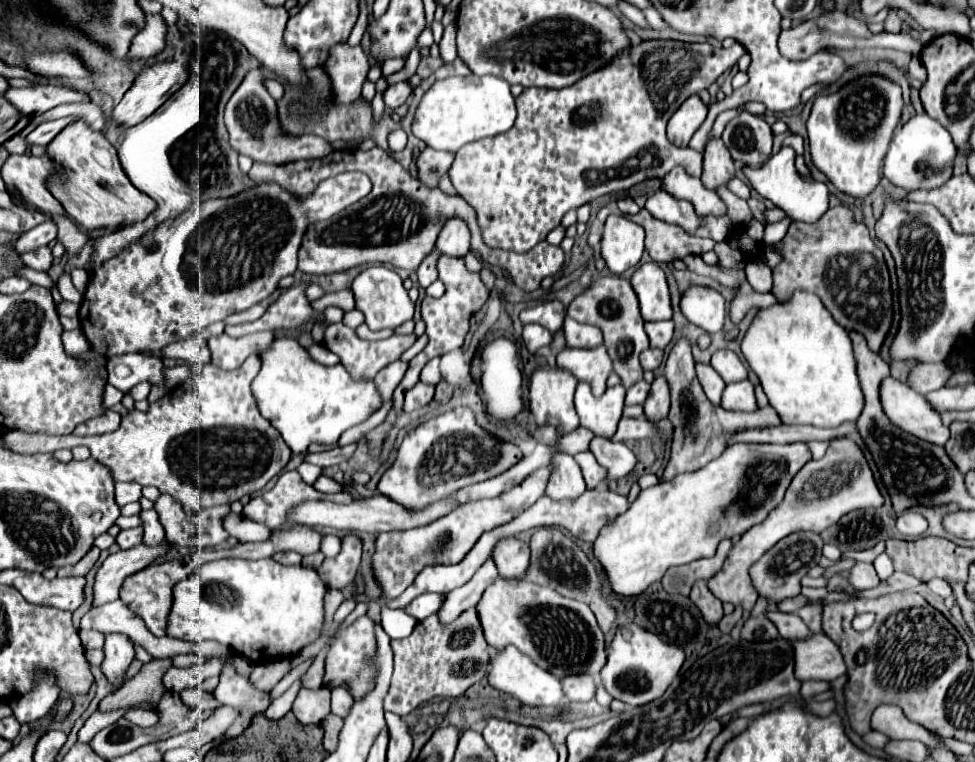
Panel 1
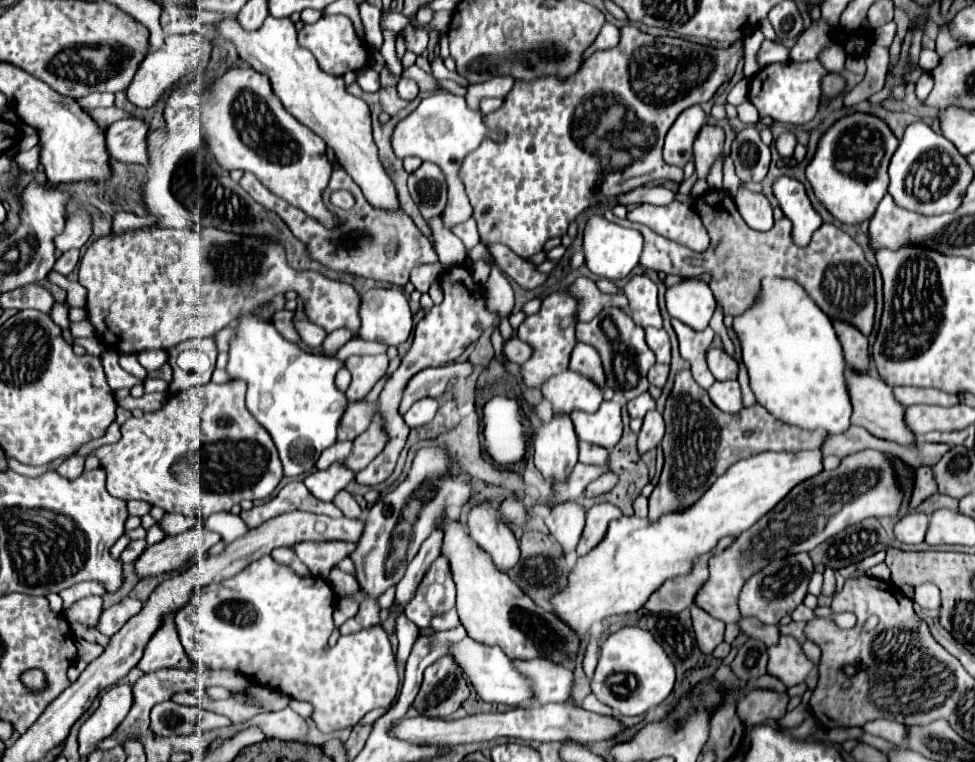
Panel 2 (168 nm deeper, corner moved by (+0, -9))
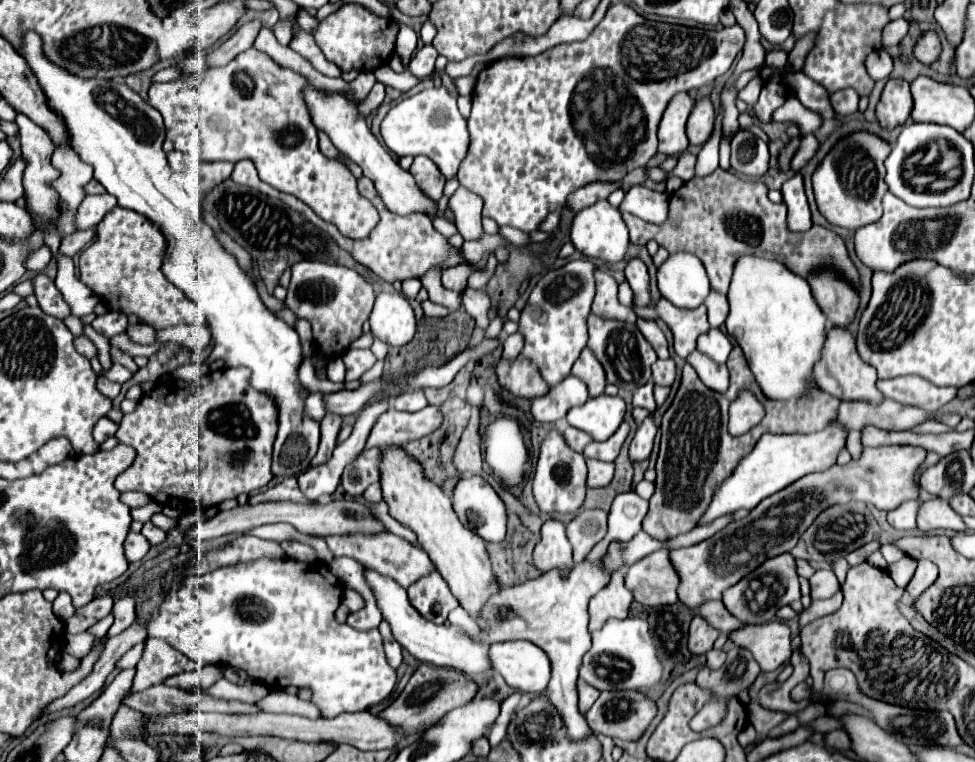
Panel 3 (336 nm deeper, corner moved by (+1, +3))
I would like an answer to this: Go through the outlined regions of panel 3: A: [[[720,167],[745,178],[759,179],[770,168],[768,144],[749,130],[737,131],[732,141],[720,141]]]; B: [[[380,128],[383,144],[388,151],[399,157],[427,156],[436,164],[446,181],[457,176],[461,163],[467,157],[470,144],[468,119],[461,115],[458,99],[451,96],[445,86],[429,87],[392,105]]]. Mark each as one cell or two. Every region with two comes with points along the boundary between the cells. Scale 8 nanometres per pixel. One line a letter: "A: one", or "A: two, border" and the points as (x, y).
A: two, border (730, 141), (729, 162), (731, 169)
B: one

